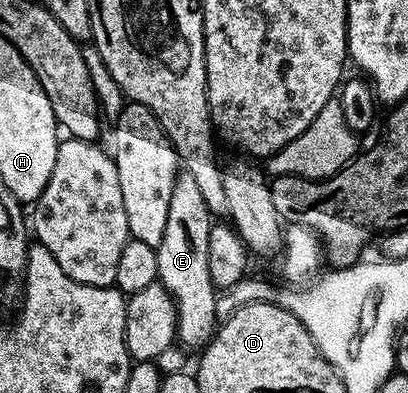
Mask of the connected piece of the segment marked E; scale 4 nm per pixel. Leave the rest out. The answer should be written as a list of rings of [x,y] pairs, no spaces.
[[[182,170],[171,191],[171,205],[167,205],[167,225],[163,229],[163,241],[157,246],[157,277],[171,293],[177,306],[177,339],[189,347],[204,348],[213,338],[219,320],[215,313],[215,301],[219,291],[211,281],[211,269],[207,265],[207,237],[211,216],[207,201],[203,201],[195,177]]]

